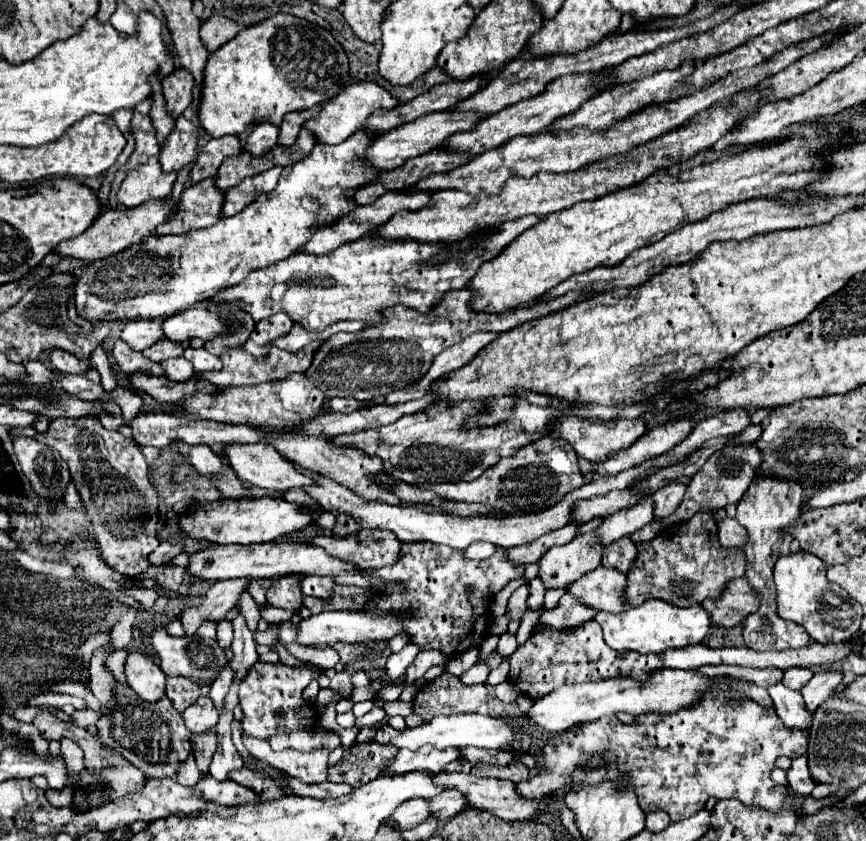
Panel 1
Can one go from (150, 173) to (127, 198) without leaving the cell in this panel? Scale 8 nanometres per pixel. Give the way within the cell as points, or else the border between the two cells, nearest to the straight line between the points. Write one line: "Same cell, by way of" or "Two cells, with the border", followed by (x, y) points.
Same cell, by way of (137, 188)

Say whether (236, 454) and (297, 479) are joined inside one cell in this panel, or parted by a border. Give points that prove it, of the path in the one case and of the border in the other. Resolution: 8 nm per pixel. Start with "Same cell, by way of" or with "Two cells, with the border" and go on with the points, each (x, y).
Same cell, by way of (293, 478)

